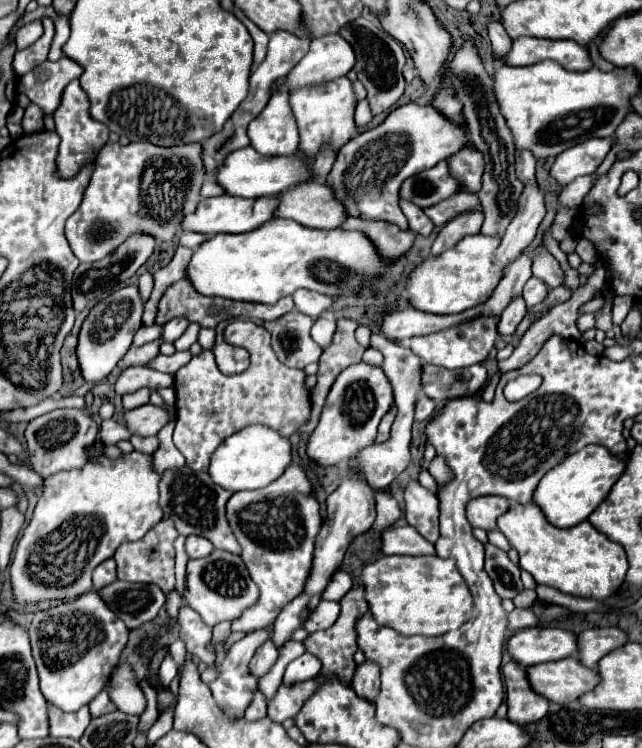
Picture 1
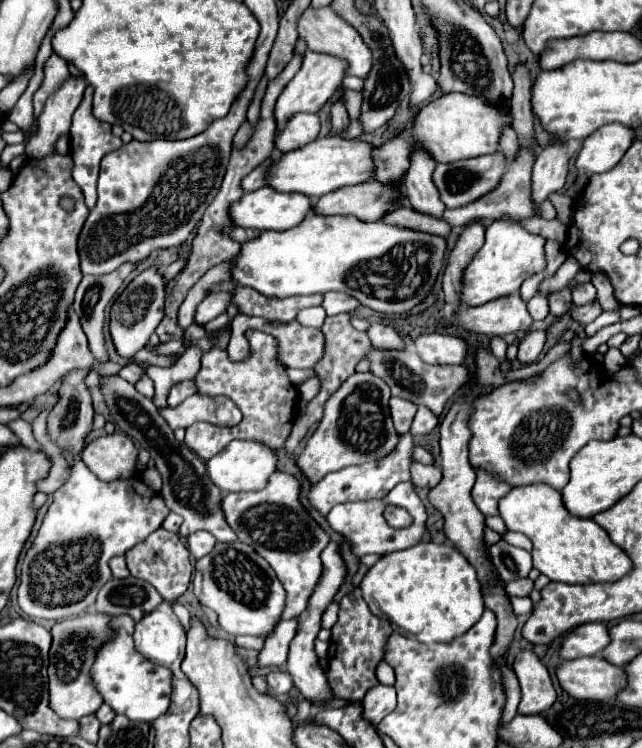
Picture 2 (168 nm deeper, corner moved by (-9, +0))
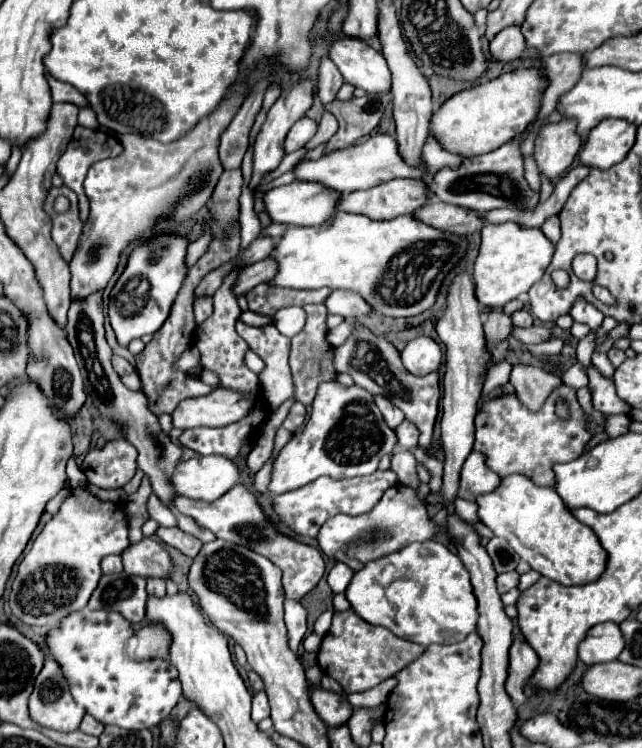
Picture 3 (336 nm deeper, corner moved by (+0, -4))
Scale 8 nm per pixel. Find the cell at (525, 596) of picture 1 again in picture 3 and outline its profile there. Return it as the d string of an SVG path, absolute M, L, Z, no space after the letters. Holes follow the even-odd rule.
M508 571L508 573L500 573L496 583L498 583L498 593L506 593L512 587L518 587L518 573L516 571Z

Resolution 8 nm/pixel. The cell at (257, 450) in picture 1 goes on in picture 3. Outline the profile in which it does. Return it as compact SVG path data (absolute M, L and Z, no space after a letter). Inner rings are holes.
M220 455L192 457L178 463L170 483L174 485L176 495L216 501L238 483L238 469L230 459Z

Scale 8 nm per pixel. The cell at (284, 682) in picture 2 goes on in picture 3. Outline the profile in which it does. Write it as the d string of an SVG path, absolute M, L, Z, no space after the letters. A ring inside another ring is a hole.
M260 691L254 695L254 701L252 701L252 721L260 723L264 717L270 717L270 705L268 705L266 693Z

